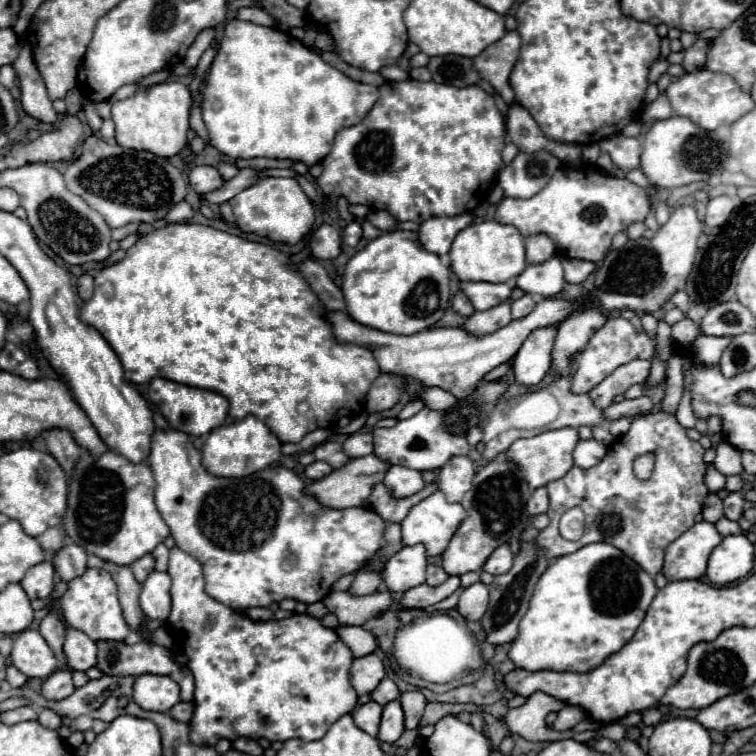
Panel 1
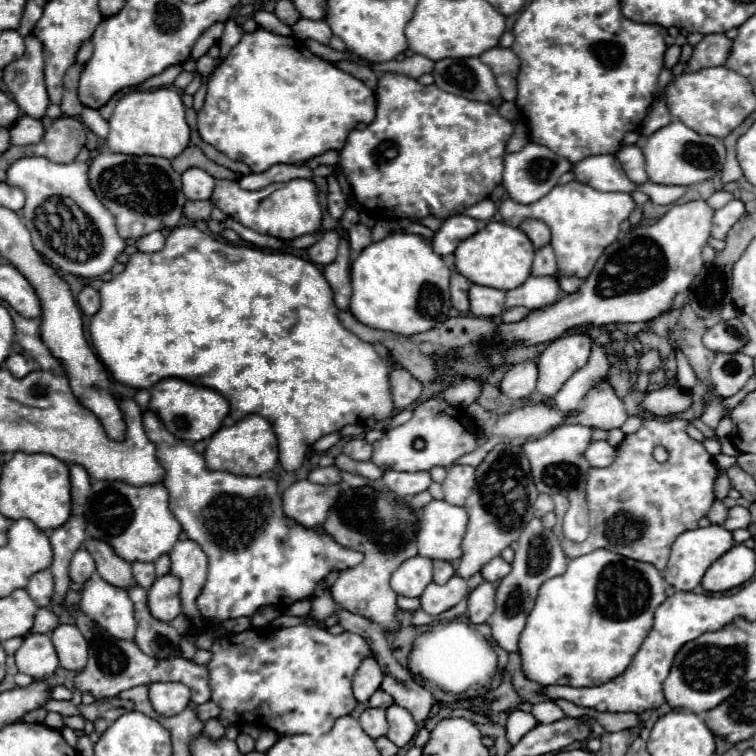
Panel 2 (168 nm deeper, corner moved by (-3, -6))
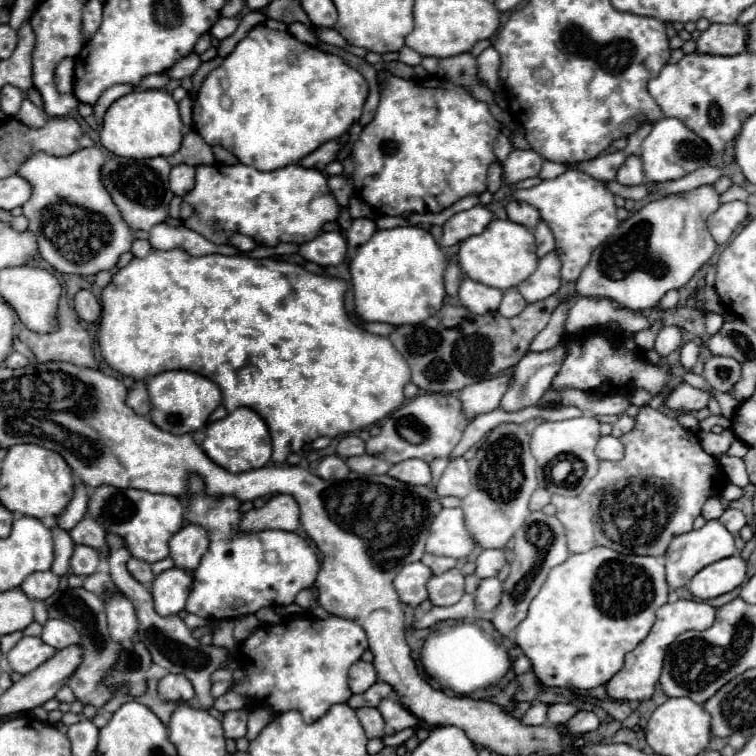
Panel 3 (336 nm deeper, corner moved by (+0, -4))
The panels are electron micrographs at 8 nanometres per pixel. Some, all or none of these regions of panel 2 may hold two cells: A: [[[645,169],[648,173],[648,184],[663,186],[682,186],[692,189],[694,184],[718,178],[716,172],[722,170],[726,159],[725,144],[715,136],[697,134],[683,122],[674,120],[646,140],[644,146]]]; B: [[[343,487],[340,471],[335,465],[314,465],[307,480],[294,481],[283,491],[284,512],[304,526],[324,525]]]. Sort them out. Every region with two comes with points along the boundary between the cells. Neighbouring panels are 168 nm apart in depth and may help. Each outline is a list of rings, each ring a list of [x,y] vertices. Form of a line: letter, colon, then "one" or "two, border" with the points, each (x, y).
A: one
B: two, border (307, 479), (320, 484), (335, 484), (339, 482), (341, 484)

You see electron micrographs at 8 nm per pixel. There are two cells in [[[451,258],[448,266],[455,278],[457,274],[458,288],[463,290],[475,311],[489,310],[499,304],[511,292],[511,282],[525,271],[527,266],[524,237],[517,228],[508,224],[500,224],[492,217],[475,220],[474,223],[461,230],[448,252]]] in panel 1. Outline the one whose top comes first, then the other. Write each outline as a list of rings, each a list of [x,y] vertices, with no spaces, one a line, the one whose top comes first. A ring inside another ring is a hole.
[[[492,217],[475,220],[474,223],[461,230],[448,252],[451,258],[448,266],[457,282],[483,281],[492,283],[511,283],[525,271],[527,266],[524,237],[517,228],[508,224],[500,224]]]
[[[460,281],[458,288],[463,290],[475,311],[489,310],[510,295],[511,284],[483,281]]]

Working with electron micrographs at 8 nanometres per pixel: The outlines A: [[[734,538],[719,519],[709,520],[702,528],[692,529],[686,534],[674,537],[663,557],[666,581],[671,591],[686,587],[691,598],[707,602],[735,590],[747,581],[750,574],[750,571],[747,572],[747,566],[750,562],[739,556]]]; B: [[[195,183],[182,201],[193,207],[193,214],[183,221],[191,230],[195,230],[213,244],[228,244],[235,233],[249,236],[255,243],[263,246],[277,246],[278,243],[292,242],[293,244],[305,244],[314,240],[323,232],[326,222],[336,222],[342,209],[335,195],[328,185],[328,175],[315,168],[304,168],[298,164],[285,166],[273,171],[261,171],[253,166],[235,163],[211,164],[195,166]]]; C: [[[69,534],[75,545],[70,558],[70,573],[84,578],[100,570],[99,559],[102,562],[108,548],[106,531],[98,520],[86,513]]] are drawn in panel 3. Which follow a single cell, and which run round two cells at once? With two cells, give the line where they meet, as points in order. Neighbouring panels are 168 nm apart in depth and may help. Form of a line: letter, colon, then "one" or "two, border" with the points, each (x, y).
A: two, border (738, 554), (729, 555), (705, 565), (686, 586)
B: one
C: two, border (75, 545), (79, 543), (89, 545), (104, 556)

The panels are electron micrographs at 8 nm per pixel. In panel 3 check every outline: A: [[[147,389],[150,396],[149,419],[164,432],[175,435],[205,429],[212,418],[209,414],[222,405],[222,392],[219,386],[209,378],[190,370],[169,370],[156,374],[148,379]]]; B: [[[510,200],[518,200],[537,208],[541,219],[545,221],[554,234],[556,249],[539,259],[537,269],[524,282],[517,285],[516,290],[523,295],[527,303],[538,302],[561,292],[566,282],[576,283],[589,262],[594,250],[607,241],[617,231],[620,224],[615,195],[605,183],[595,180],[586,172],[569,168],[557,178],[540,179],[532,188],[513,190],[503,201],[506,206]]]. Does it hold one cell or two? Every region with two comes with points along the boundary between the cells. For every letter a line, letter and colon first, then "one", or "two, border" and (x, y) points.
A: one
B: two, border (556, 248), (560, 260), (559, 274), (563, 285)

